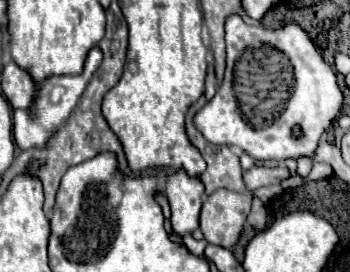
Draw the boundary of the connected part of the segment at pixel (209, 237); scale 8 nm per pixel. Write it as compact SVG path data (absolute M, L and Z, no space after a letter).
M216 189L202 205L200 229L204 239L212 245L234 247L238 241L244 221L250 213L252 193L236 193L228 189Z

